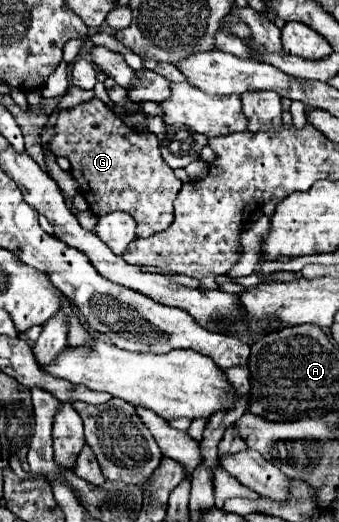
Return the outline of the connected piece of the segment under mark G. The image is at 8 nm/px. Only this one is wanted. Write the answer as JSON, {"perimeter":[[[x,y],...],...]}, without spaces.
{"perimeter":[[[97,97],[73,109],[61,109],[55,131],[57,135],[49,145],[51,153],[69,159],[71,175],[95,215],[113,211],[129,213],[137,221],[137,237],[165,231],[173,223],[173,201],[183,183],[161,159],[159,143],[153,133],[127,127]]]}

